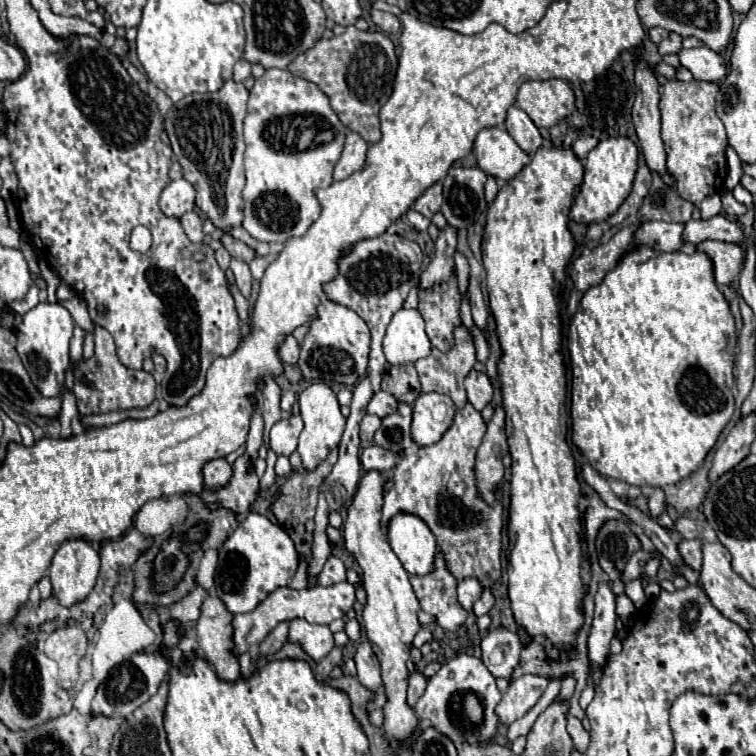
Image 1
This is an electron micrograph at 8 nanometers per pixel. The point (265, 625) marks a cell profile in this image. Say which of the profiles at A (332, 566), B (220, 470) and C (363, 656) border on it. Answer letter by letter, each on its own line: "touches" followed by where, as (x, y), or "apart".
A: touches (332, 584)
B: apart
C: apart

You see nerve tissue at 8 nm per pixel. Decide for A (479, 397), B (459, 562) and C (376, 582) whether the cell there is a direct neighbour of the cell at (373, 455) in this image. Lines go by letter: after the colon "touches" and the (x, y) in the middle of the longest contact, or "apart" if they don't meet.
A: apart
B: touches (395, 465)
C: touches (379, 470)

